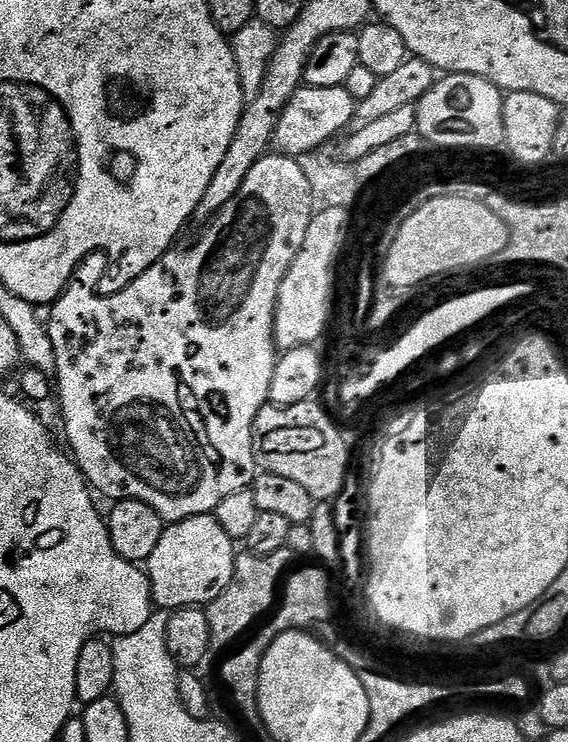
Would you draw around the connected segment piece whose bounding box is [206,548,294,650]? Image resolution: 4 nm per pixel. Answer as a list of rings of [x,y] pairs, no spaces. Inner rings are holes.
[[[287,548],[266,556],[237,555],[234,578],[230,582],[230,586],[226,586],[224,593],[207,605],[206,608],[213,649],[218,650],[218,648],[224,648],[227,644],[232,643],[232,645],[235,645],[237,643],[235,640],[248,627],[251,629],[273,607],[278,596],[278,584],[276,588],[276,582],[279,580],[280,575],[282,575],[281,578],[285,575],[284,567],[290,562],[293,563],[293,560],[294,557]],[[272,599],[274,599],[273,604]]]

